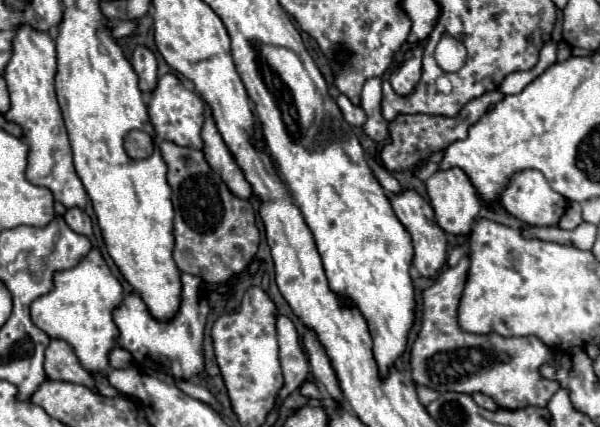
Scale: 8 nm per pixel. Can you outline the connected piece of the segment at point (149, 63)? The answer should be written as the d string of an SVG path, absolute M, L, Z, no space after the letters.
M137 46L133 52L131 64L139 78L141 92L145 92L145 94L153 92L153 86L157 86L157 60L155 60L153 52L145 46Z

